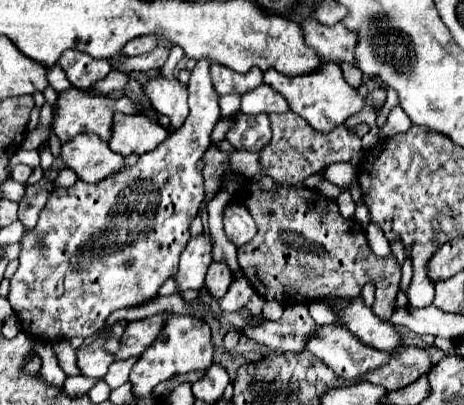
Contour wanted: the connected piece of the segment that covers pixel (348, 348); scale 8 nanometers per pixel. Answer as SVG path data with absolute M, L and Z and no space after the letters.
M323 325L319 335L307 341L305 351L319 357L343 379L361 377L367 371L385 365L389 359L385 351L375 351L375 347L359 343L349 331L335 325Z

